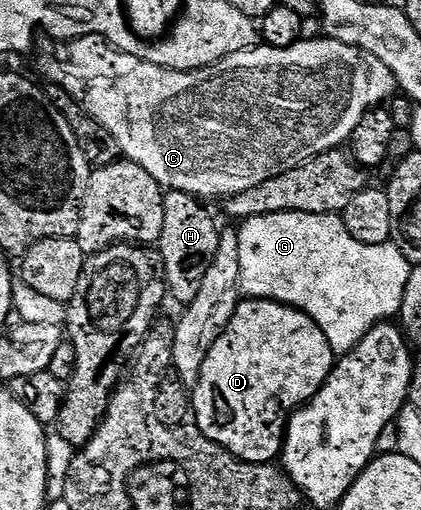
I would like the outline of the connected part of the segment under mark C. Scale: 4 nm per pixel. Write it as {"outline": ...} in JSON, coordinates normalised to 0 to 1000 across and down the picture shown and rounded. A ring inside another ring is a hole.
{"outline":[[[183,71],[176,78],[150,82],[114,75],[107,76],[107,86],[97,90],[95,104],[86,110],[86,133],[109,155],[145,165],[171,188],[185,186],[190,171],[200,171],[200,204],[219,225],[216,233],[252,255],[261,255],[261,263],[271,263],[280,278],[287,300],[316,322],[337,325],[337,333],[347,333],[356,349],[373,353],[382,369],[411,376],[439,376],[468,388],[494,388],[485,384],[539,388],[556,380],[575,380],[575,373],[603,373],[603,365],[622,365],[622,357],[632,357],[639,349],[660,349],[660,341],[679,341],[679,333],[698,333],[698,325],[717,325],[717,318],[755,302],[779,298],[789,290],[808,290],[815,275],[817,280],[834,276],[841,247],[860,239],[860,224],[869,224],[881,212],[905,210],[943,186],[941,149],[926,137],[926,129],[917,129],[917,122],[905,122],[900,114],[888,114],[888,106],[850,90],[822,90],[822,82],[803,82],[786,75],[767,76],[724,75],[686,94],[634,90],[587,94],[582,102],[546,106],[534,118],[523,118],[496,133],[473,133],[468,141],[416,141],[401,133],[366,129],[354,118],[314,110],[242,71]]]}

